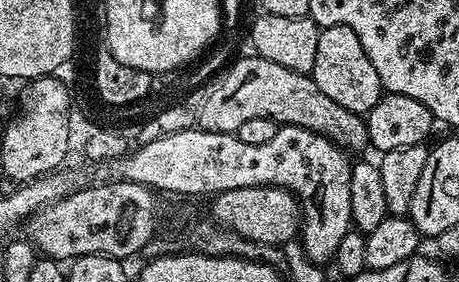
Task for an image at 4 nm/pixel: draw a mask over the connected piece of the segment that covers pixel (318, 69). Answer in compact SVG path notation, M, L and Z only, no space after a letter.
M326 26L321 30L311 77L324 95L335 100L335 104L360 116L368 115L369 110L375 108L383 96L379 72L375 72L375 64L371 64L359 36L355 36L349 26Z

